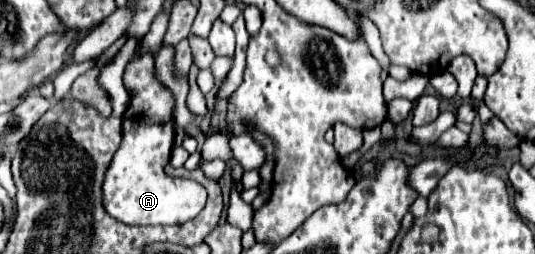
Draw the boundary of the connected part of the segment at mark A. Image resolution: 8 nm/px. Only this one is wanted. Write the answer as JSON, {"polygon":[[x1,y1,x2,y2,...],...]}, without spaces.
{"polygon":[[154,55,132,57,124,69,130,103,122,115,122,145,104,179,104,209,128,225,178,225,192,221,206,205,206,189,190,179,170,177,164,167,174,145,174,95,156,77]]}

